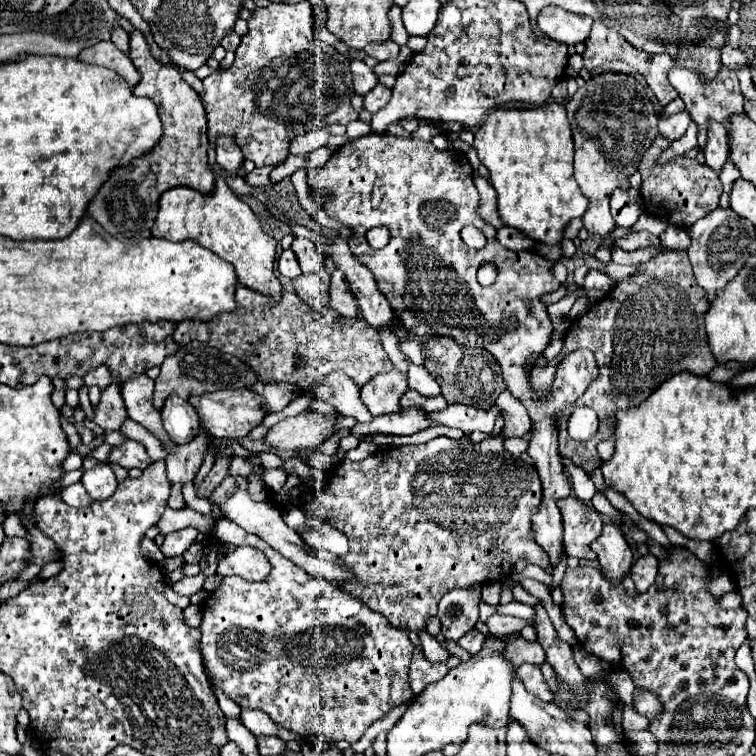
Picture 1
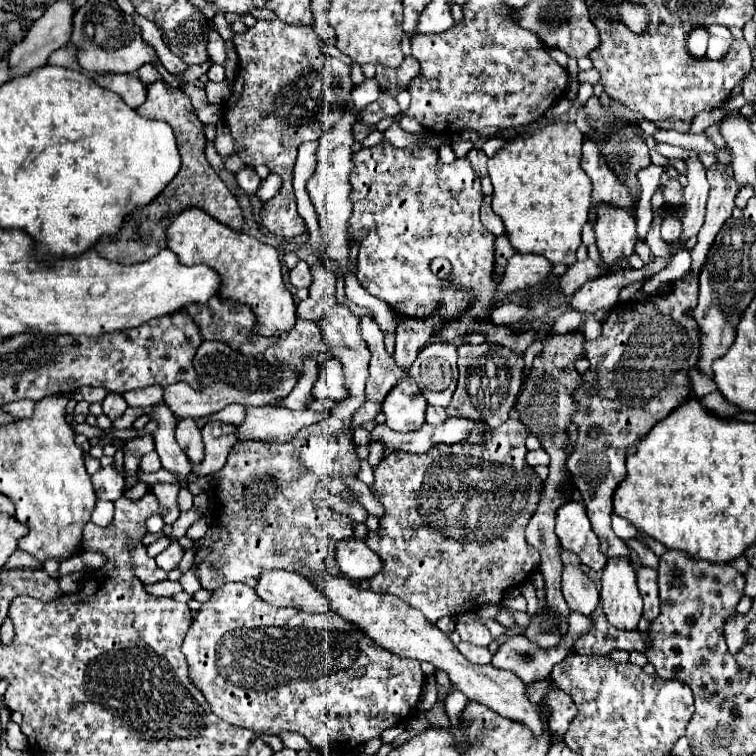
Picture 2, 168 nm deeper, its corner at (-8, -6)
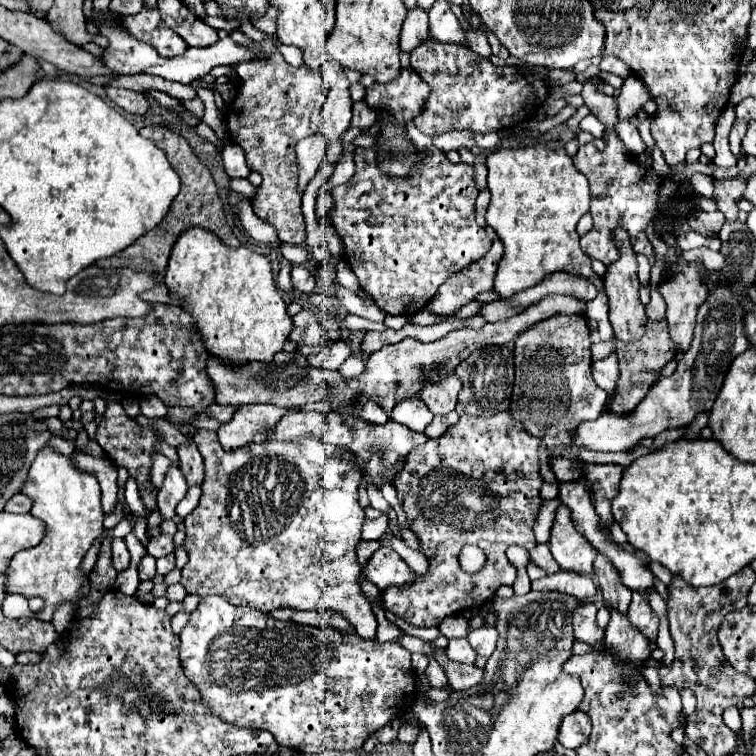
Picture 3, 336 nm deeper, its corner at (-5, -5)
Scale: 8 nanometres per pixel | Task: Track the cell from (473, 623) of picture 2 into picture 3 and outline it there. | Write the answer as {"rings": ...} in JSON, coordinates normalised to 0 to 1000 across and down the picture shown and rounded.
{"rings":[[[636,828],[626,836],[620,836],[618,844],[634,868],[647,870],[655,860],[655,852],[657,852],[657,833],[652,828]]]}

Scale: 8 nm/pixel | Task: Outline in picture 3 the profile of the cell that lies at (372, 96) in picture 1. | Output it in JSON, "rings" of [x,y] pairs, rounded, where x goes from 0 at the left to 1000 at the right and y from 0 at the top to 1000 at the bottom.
{"rings":[[[470,135],[467,140],[467,169],[478,169],[485,172],[493,167],[493,156],[499,156],[499,151],[493,151],[493,146],[488,146],[488,140],[483,140],[483,135]]]}

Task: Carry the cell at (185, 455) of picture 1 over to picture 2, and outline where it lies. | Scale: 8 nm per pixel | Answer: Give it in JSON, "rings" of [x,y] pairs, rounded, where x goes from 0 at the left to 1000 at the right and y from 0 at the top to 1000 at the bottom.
{"rings":[[[275,557],[267,565],[267,578],[272,591],[272,604],[265,612],[254,612],[257,628],[278,628],[291,623],[299,612],[299,602],[304,591],[312,586],[310,562],[291,560],[291,557]]]}

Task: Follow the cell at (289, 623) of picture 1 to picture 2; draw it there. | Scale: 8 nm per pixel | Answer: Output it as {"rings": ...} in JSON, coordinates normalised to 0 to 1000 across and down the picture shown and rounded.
{"rings":[[[299,771],[280,784],[278,795],[267,798],[267,803],[265,803],[254,829],[249,832],[243,851],[241,851],[241,861],[246,866],[254,901],[270,917],[280,940],[286,940],[286,946],[291,946],[291,951],[296,951],[307,959],[315,959],[315,962],[325,962],[331,967],[349,967],[357,972],[368,972],[373,967],[392,967],[392,970],[402,972],[415,991],[434,991],[434,993],[439,993],[439,991],[442,993],[468,993],[476,983],[497,978],[497,975],[503,975],[503,970],[508,964],[521,962],[529,954],[540,951],[540,946],[545,946],[545,940],[553,933],[558,906],[561,906],[561,890],[556,885],[556,874],[521,866],[519,861],[503,856],[495,845],[489,845],[468,824],[458,821],[447,811],[442,811],[442,808],[437,808],[437,811],[405,811],[405,808],[392,806],[392,803],[362,803],[362,800],[352,798],[349,792],[344,792],[339,787],[339,782],[323,771]]]}

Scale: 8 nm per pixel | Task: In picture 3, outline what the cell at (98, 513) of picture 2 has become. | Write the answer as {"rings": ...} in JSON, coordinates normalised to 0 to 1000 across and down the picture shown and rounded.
{"rings":[[[149,712],[147,725],[149,725],[149,749],[152,749],[152,754],[155,757],[165,754],[171,749],[171,728],[168,728],[163,712]]]}

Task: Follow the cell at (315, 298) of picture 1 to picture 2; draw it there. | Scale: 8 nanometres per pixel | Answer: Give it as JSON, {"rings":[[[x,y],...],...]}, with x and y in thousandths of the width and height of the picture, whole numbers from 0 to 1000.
{"rings":[[[444,398],[444,403],[426,417],[421,430],[431,451],[439,456],[442,470],[455,483],[463,528],[458,528],[455,533],[444,533],[444,538],[434,546],[434,552],[426,560],[402,565],[381,586],[352,586],[352,583],[310,586],[310,591],[302,599],[302,610],[296,620],[283,626],[286,631],[291,631],[291,639],[283,647],[283,689],[275,705],[265,713],[265,726],[259,729],[259,739],[257,739],[257,755],[270,779],[288,779],[304,769],[339,776],[339,766],[344,763],[344,755],[349,753],[394,755],[394,742],[399,742],[405,750],[415,753],[423,761],[450,758],[444,750],[442,726],[450,713],[468,710],[466,687],[447,681],[444,676],[437,673],[437,668],[431,665],[431,655],[434,655],[431,642],[444,631],[455,634],[460,628],[471,628],[474,623],[476,607],[468,599],[468,583],[460,581],[455,570],[460,570],[466,544],[471,544],[471,538],[476,538],[476,533],[481,530],[481,507],[487,499],[489,464],[481,448],[476,448],[474,419],[463,411],[460,403]]]}

